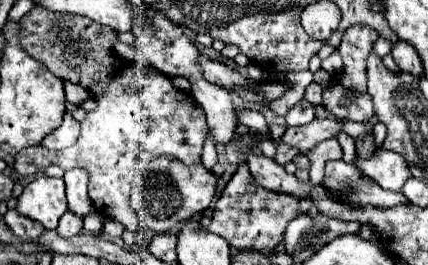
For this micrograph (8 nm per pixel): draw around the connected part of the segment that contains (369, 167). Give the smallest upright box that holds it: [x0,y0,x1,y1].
[355,149,411,191]

